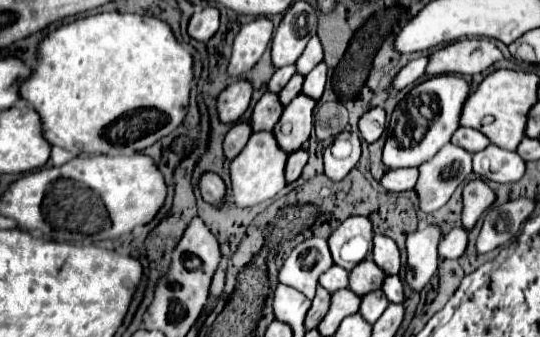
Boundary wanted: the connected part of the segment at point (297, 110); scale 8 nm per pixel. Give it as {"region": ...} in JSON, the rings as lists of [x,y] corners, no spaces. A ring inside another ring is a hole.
{"region":[[[297,95],[283,109],[281,119],[273,129],[273,133],[275,133],[277,145],[285,153],[295,153],[307,143],[313,129],[313,109],[315,109],[315,101],[305,95]]]}

